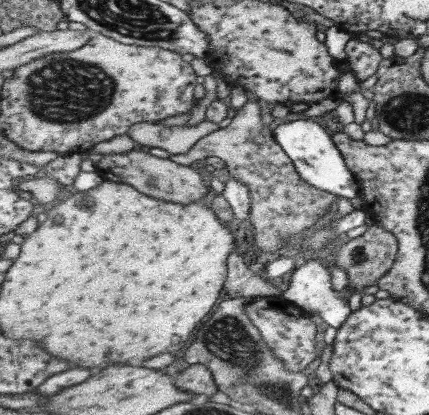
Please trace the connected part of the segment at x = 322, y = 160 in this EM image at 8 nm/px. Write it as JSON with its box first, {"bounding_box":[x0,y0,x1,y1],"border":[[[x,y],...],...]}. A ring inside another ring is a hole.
{"bounding_box":[273,117,361,203],"border":[[[304,117],[290,118],[289,121],[277,126],[273,132],[277,142],[289,154],[298,173],[310,185],[346,197],[354,203],[358,202],[361,193],[359,179],[348,170],[345,158],[336,147],[333,135],[326,131],[325,124]]]}

